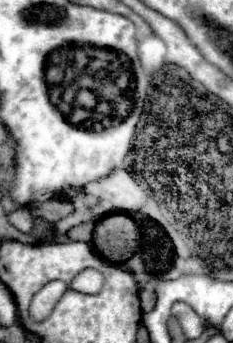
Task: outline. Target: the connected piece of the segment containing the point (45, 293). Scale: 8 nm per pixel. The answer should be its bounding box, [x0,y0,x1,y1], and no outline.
[30,281,66,321]

